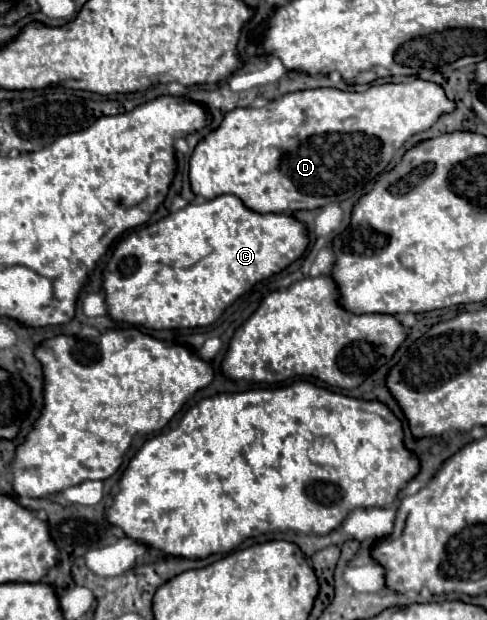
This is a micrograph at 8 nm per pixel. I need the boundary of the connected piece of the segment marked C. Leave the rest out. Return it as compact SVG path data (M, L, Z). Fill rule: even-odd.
M219 195L205 203L189 203L185 209L169 213L165 219L129 233L115 247L105 267L105 295L109 315L147 329L205 327L223 315L241 295L259 281L287 269L309 245L307 225L285 213L255 213L235 195Z

